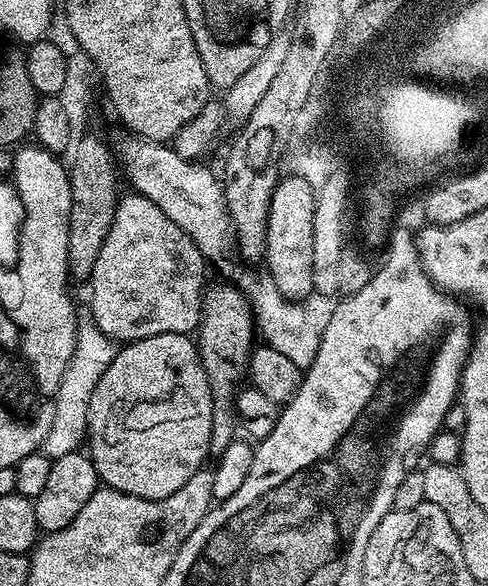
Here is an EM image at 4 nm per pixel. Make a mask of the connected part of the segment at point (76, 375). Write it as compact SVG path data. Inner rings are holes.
M86 322L80 325L75 352L64 370L63 380L57 389L55 421L51 424L51 430L41 449L49 458L74 454L84 445L88 437L91 395L100 377L110 367L110 362L117 351L116 343L93 323Z

